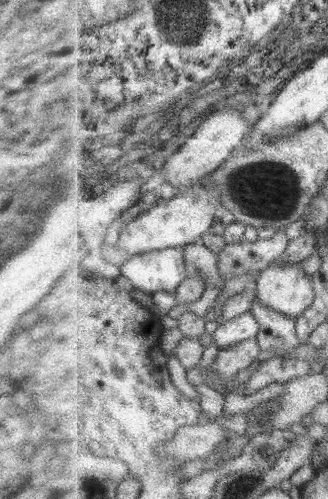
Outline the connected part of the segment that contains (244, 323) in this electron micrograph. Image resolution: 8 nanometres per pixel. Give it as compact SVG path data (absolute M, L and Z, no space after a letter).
M247 312L220 325L214 332L214 342L221 349L236 347L237 344L258 337L261 328L261 321L254 316L254 312Z

